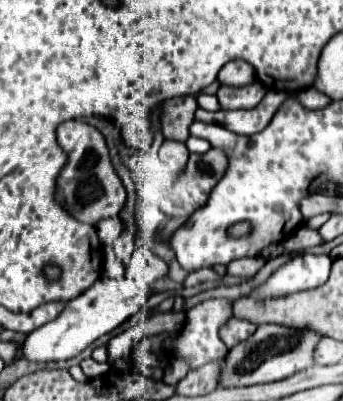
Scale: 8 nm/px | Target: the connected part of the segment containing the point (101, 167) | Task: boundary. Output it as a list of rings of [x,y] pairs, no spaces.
[[[67,120],[57,128],[57,142],[67,152],[67,168],[61,170],[57,178],[57,200],[59,204],[77,220],[87,224],[97,224],[103,218],[119,216],[125,206],[127,192],[123,182],[119,180],[107,152],[107,144],[103,134],[81,120]]]

